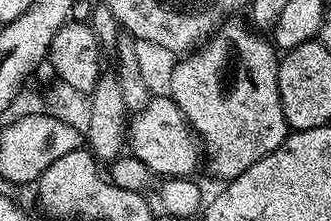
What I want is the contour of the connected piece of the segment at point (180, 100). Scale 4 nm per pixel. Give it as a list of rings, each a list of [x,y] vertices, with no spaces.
[[[228,21],[218,27],[206,41],[199,44],[171,71],[171,91],[169,98],[181,109],[188,125],[195,132],[200,144],[205,163],[222,181],[236,179],[249,165],[261,161],[273,149],[277,149],[287,140],[289,128],[285,113],[281,109],[279,96],[279,61],[280,56],[262,34],[256,33],[250,26]]]

